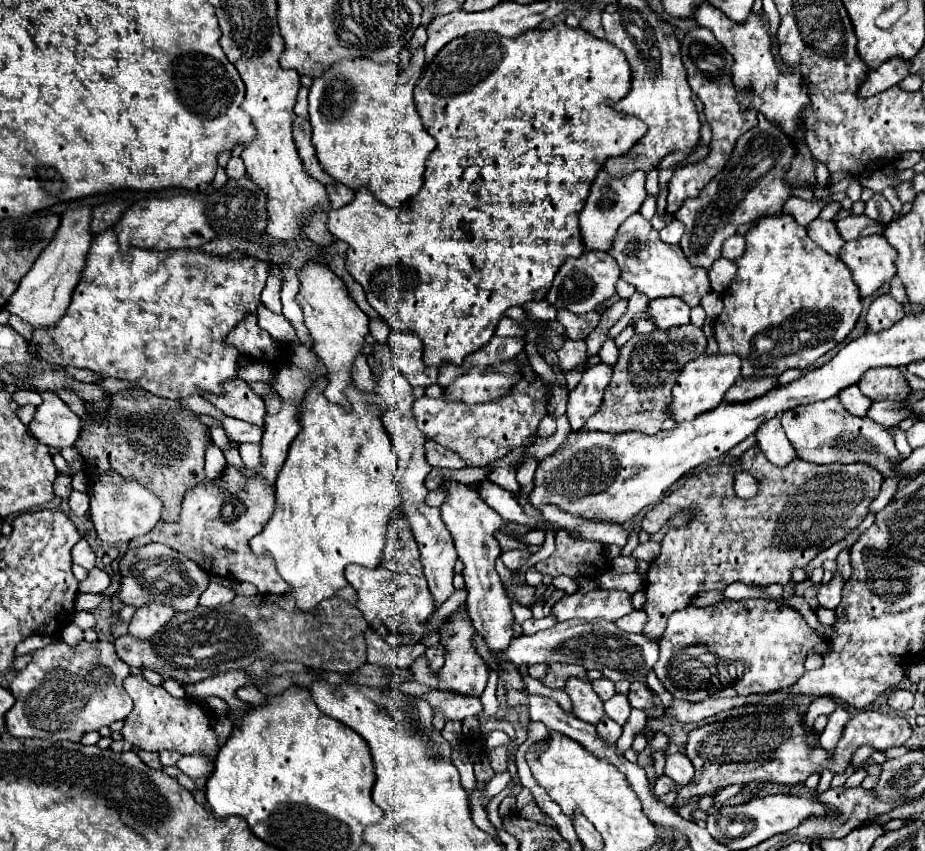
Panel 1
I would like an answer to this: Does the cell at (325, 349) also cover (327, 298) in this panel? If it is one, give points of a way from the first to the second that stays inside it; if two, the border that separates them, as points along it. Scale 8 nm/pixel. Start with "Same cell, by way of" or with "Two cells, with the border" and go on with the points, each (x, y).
Same cell, by way of (337, 334)

